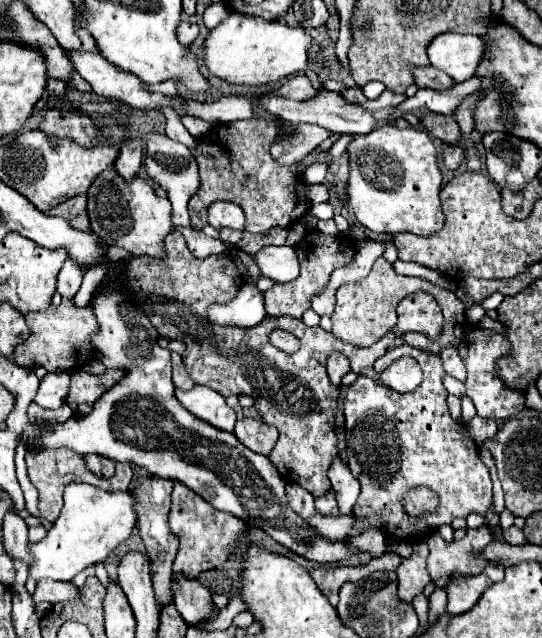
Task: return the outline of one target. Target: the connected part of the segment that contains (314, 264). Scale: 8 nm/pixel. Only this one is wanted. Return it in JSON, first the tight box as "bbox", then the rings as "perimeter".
{"bbox":[264,229,358,319],"perimeter":[[[318,229],[306,231],[304,239],[294,247],[296,257],[300,261],[300,275],[290,283],[274,283],[274,287],[264,293],[266,311],[270,317],[288,315],[288,317],[302,319],[304,311],[310,309],[310,297],[328,283],[330,273],[336,267],[344,267],[344,265],[352,263],[352,257],[356,255],[356,249],[358,249],[358,243],[354,239],[344,239],[344,237],[348,237],[348,235],[340,235],[340,239],[338,239],[338,237],[328,237]]]}

